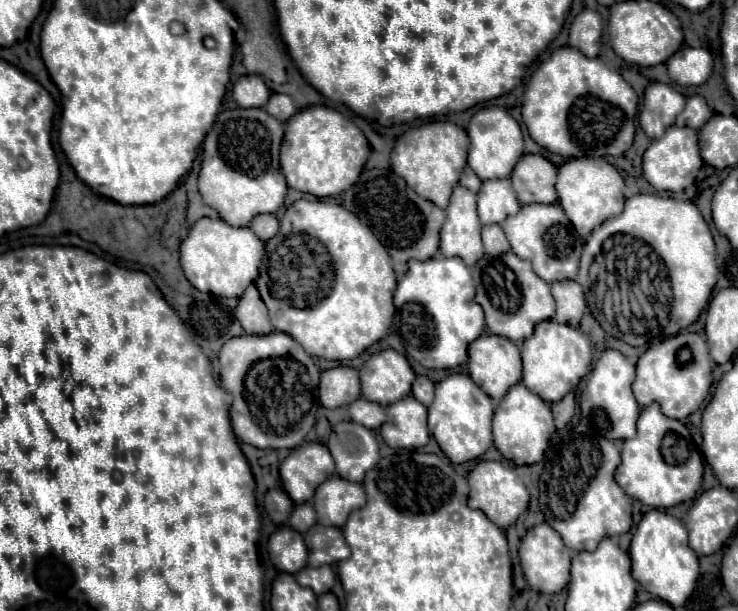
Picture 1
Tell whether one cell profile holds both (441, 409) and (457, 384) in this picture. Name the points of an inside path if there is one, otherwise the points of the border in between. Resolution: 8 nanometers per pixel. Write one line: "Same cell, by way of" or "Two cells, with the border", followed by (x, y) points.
Same cell, by way of (439, 405)

